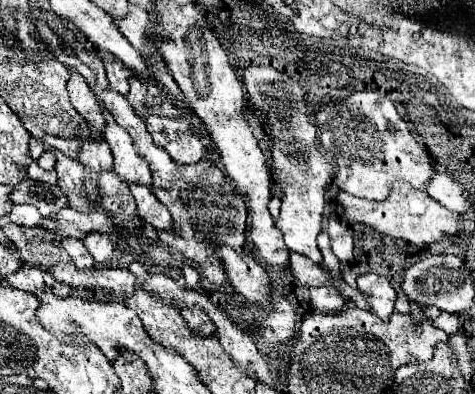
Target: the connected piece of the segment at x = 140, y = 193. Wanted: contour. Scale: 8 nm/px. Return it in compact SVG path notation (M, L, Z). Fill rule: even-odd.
M131 185L131 193L137 199L137 209L141 213L141 219L157 229L167 229L171 227L171 215L165 205L157 201L155 195L151 195L149 187L145 185Z

